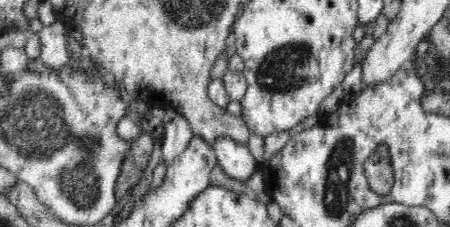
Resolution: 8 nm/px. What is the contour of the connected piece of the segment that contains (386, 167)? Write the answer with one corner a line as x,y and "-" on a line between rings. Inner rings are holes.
381,146
365,163
365,175
369,188
379,195
389,195
394,186
392,158
386,146

